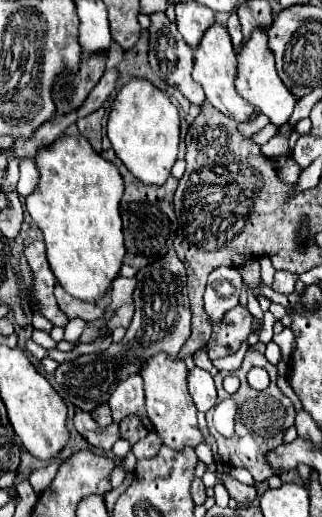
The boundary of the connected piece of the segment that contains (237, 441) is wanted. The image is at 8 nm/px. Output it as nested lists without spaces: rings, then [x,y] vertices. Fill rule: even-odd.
[[[249,347],[247,353],[245,353],[245,359],[243,359],[243,363],[241,363],[241,367],[239,367],[237,371],[233,371],[231,375],[239,377],[239,381],[241,381],[239,391],[233,393],[233,395],[229,395],[229,393],[223,389],[225,371],[219,371],[219,373],[215,375],[215,387],[217,387],[217,393],[219,393],[219,399],[217,399],[217,401],[221,403],[221,401],[225,401],[225,399],[233,399],[233,401],[237,403],[235,433],[233,433],[231,437],[223,437],[223,435],[217,435],[217,433],[213,431],[213,435],[215,435],[215,439],[217,439],[217,445],[219,445],[217,455],[219,455],[221,463],[225,463],[225,465],[229,465],[229,467],[245,467],[245,469],[253,475],[255,481],[265,481],[267,477],[273,475],[271,469],[269,469],[269,465],[267,465],[267,461],[265,461],[265,453],[267,453],[269,449],[275,449],[275,447],[283,445],[283,435],[285,435],[285,431],[293,425],[297,413],[295,413],[295,409],[293,409],[293,403],[291,403],[291,401],[279,391],[279,387],[275,385],[277,367],[273,367],[273,365],[265,359],[265,355],[261,355],[259,351],[255,351],[255,349]],[[251,367],[263,367],[263,369],[267,369],[267,373],[269,373],[269,377],[271,377],[271,385],[269,385],[265,391],[255,391],[255,389],[251,389],[251,387],[247,385],[245,375],[247,375],[247,371],[249,371]]]

